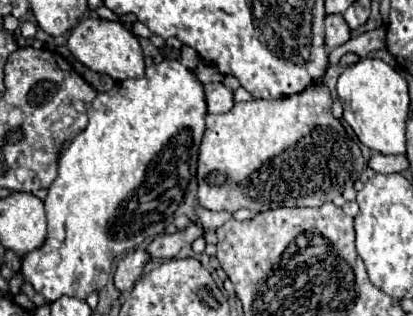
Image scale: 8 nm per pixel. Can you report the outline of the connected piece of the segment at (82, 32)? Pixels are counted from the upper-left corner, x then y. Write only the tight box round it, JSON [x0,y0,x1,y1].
[67,17,145,81]

